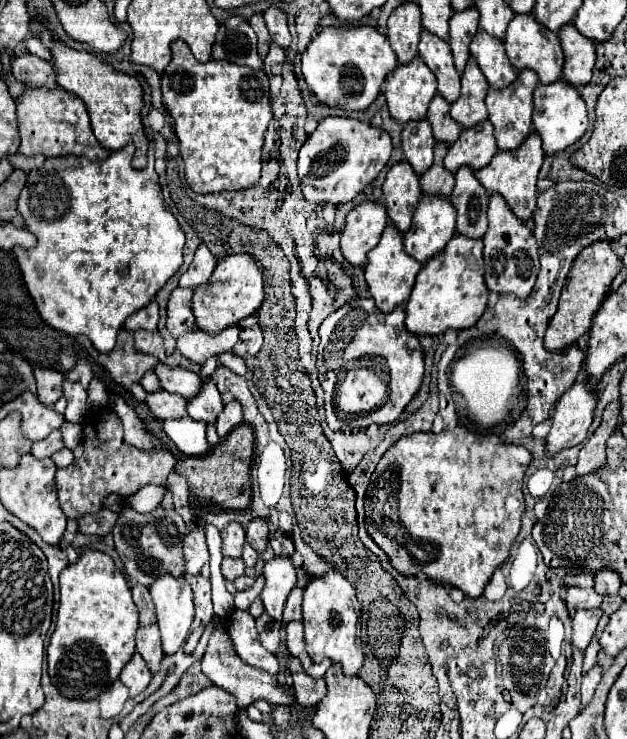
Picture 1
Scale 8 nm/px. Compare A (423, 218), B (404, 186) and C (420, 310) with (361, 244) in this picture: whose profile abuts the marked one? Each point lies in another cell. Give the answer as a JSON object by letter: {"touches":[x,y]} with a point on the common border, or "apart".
{"A":"apart","B":{"touches":[386,211]},"C":"apart"}

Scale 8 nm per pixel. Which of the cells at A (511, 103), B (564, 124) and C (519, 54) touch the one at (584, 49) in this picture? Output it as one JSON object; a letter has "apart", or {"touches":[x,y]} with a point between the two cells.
{"A":"apart","B":{"touches":[569,84]},"C":{"touches":[562,54]}}

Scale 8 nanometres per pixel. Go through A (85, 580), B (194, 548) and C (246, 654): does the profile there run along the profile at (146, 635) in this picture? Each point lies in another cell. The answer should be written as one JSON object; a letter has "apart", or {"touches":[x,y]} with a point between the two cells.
{"A":{"touches":[134,638]},"B":"apart","C":"apart"}

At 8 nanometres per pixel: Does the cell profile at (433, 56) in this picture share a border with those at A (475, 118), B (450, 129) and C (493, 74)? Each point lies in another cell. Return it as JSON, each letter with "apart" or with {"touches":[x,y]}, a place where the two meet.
{"A":{"touches":[460,89]},"B":{"touches":[443,98]},"C":"apart"}

